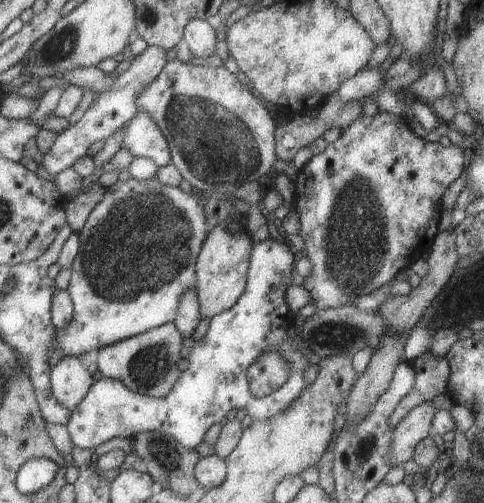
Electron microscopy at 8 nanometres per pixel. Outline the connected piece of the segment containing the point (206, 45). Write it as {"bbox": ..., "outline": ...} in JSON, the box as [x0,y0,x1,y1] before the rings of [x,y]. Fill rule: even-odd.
{"bbox":[183,19,216,56],"outline":[[[190,19],[184,26],[183,39],[193,56],[209,56],[215,53],[216,31],[206,20]]]}

